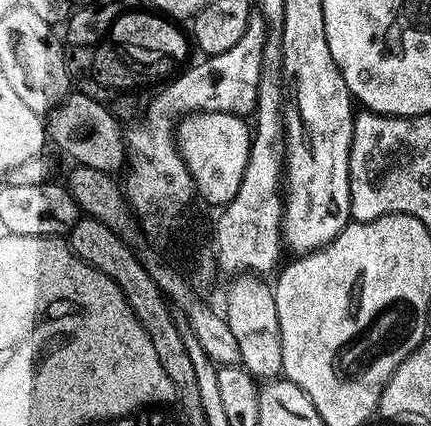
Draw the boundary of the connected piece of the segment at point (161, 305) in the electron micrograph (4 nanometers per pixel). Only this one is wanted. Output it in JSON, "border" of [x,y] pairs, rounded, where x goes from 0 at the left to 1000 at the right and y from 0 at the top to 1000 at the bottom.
{"border":[[[188,514],[169,542],[174,554],[181,549],[181,556],[167,554],[162,559],[160,570],[167,587],[190,610],[234,631],[239,641],[258,646],[274,662],[276,676],[297,697],[323,754],[341,772],[341,784],[348,789],[348,803],[355,805],[357,824],[364,826],[376,869],[392,880],[408,906],[425,908],[432,897],[434,901],[448,899],[452,894],[452,866],[436,840],[434,824],[429,824],[418,765],[411,768],[401,758],[387,725],[390,714],[367,671],[353,660],[339,624],[334,620],[323,622],[306,596],[311,592],[292,577],[285,561],[223,516]]]}

